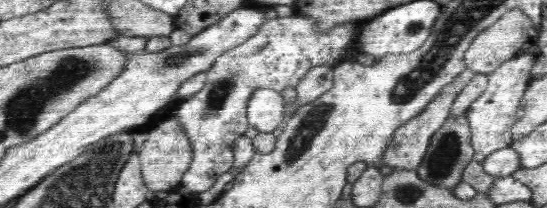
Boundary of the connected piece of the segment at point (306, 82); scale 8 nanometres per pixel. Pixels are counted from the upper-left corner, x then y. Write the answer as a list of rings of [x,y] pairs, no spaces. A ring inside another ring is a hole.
[[[325,64],[313,66],[301,80],[297,82],[295,89],[297,99],[293,105],[285,103],[285,116],[291,118],[299,105],[313,102],[321,98],[325,92],[329,92],[333,86],[334,69]]]

